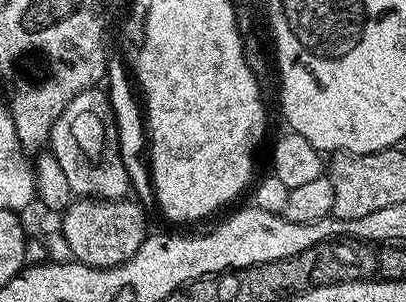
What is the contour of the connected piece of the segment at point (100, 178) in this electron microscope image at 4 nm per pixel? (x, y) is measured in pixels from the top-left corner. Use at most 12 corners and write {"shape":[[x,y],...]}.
{"shape":[[86,89],[53,123],[49,152],[72,194],[117,201],[131,180],[111,98]]}

